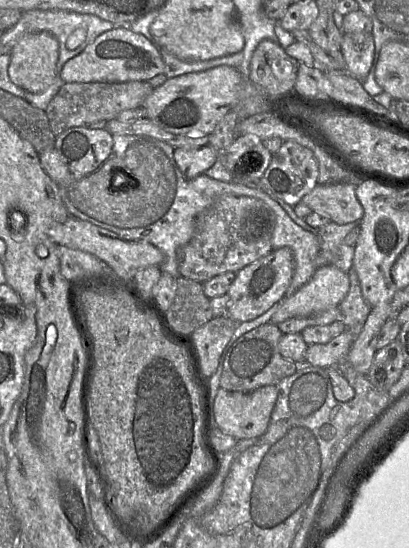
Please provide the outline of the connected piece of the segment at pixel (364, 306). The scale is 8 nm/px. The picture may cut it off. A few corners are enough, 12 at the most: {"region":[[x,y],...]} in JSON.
{"region":[[353,268],[350,287],[339,305],[349,331],[358,332],[371,307],[362,295]]}

